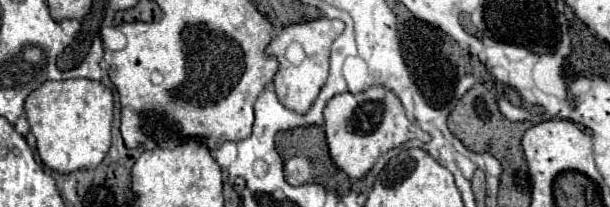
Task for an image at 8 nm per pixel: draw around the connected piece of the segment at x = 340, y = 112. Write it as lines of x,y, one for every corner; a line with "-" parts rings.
371,87
363,93
347,91
329,99
325,107
325,133
331,159
351,179
361,179
383,153
407,143
415,135
427,139
427,135
423,135
419,127
415,129
415,125
407,119
401,101
385,87

